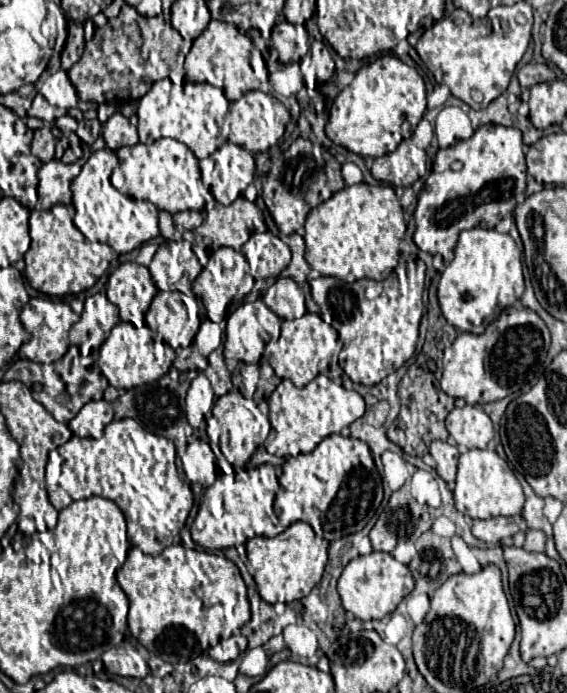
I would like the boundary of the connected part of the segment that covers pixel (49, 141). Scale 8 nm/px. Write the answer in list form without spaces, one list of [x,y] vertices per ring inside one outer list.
[[[44,125],[42,129],[34,131],[34,141],[32,141],[32,151],[34,155],[46,163],[54,159],[54,145],[56,145],[56,137],[52,135],[52,129],[48,125]]]

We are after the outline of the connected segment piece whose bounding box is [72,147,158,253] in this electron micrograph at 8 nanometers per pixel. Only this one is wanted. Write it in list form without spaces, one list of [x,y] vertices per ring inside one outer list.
[[[104,147],[94,151],[88,161],[82,165],[80,175],[72,183],[72,205],[76,209],[74,225],[90,241],[100,241],[110,245],[116,253],[130,253],[136,247],[142,247],[146,241],[158,235],[158,209],[150,201],[136,201],[122,195],[112,183],[112,171],[118,167],[118,155]]]

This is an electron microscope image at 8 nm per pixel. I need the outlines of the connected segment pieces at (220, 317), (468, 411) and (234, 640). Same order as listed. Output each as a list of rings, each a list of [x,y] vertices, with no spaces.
[[[220,247],[216,253],[210,255],[208,264],[202,269],[202,273],[196,277],[196,281],[192,283],[192,291],[198,299],[202,299],[210,321],[222,323],[222,321],[226,321],[226,317],[232,311],[236,311],[244,303],[246,295],[252,289],[252,283],[254,283],[254,279],[248,273],[246,257],[242,253],[230,249],[230,247]]]
[[[464,405],[462,409],[454,407],[446,417],[446,429],[452,441],[466,449],[486,449],[494,437],[490,417],[472,405]]]
[[[232,635],[227,639],[218,641],[216,645],[212,645],[212,648],[208,650],[208,655],[221,663],[235,660],[242,650],[246,649],[247,644],[245,642],[248,644],[246,638]]]

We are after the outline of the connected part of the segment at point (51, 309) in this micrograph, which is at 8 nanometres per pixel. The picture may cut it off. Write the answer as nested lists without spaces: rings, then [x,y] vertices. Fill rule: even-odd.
[[[34,297],[26,303],[26,307],[22,309],[20,321],[24,325],[26,331],[30,331],[32,339],[22,345],[19,354],[20,357],[30,359],[30,361],[38,361],[38,363],[54,363],[58,361],[70,347],[68,341],[68,329],[72,327],[72,323],[76,323],[80,319],[80,315],[76,315],[70,305],[62,299],[52,299],[52,297]]]

